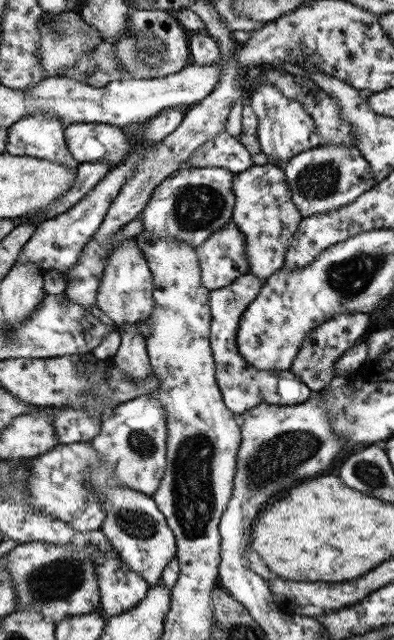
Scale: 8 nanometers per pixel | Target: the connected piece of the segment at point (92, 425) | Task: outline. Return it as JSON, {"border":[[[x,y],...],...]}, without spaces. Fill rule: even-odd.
{"border":[[[64,408],[54,410],[51,418],[60,444],[89,443],[102,433],[102,416],[90,417],[87,411]]]}

